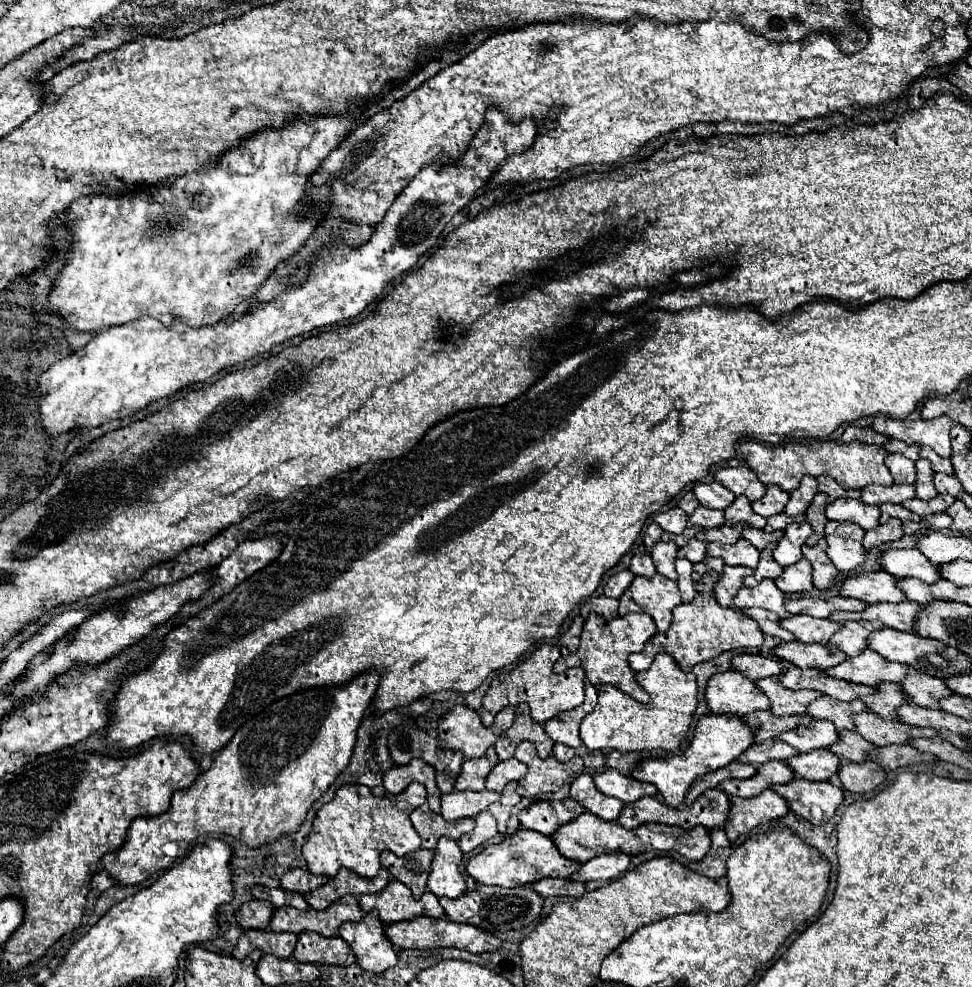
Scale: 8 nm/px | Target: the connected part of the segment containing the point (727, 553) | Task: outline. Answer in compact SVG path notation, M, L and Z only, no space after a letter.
M739 539L733 545L725 543L707 543L707 555L709 557L721 557L727 565L743 565L743 567L757 567L759 551L745 539Z

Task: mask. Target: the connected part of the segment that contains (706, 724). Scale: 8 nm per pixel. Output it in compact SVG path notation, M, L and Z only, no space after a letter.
M709 713L709 715L703 715L699 719L699 723L695 727L693 741L683 755L669 757L669 759L649 759L649 761L641 763L639 767L635 767L631 775L637 777L639 781L653 783L669 807L679 807L685 801L689 787L697 777L737 761L739 755L753 745L753 741L755 741L753 727L745 725L743 717L737 717L731 713L727 713L727 715Z

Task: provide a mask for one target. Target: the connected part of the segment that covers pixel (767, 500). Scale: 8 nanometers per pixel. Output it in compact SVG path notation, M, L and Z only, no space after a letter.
M769 485L767 493L763 499L753 501L753 511L761 517L771 517L771 515L779 515L785 505L789 501L789 493L785 493L783 489L779 489L777 485Z

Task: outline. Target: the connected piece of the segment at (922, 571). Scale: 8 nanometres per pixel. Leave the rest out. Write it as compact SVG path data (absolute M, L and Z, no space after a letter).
M887 549L879 563L895 577L915 577L925 583L941 579L937 565L931 565L919 549Z

